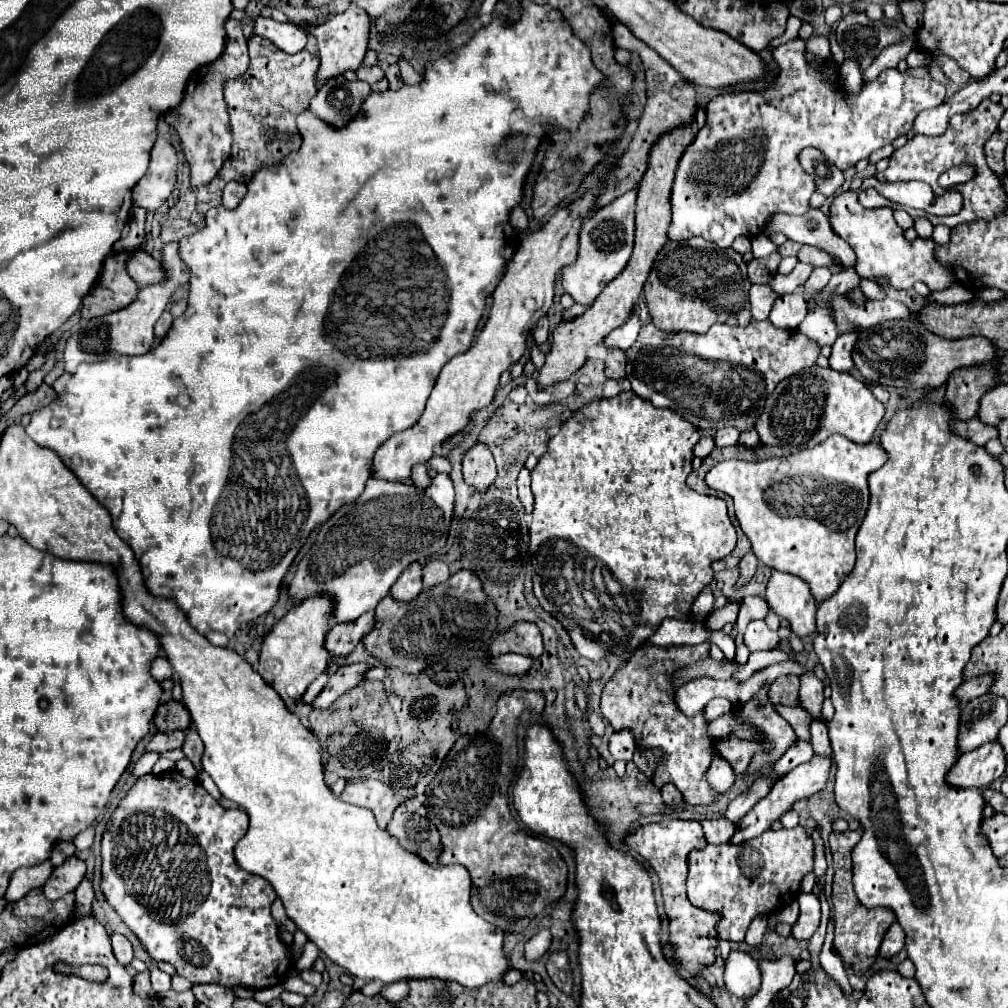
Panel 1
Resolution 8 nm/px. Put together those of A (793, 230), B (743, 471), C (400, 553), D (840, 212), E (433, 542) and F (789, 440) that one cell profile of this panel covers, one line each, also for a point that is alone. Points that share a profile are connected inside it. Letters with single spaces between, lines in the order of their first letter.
A
B
C E
D
F

